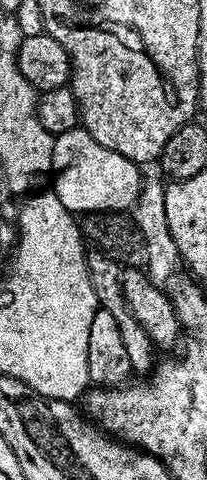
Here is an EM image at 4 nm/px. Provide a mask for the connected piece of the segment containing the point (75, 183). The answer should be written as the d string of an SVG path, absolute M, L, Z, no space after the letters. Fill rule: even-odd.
M75 128L57 135L52 148L52 189L75 216L126 212L142 194L139 163L120 156L120 152L104 148L88 131Z

